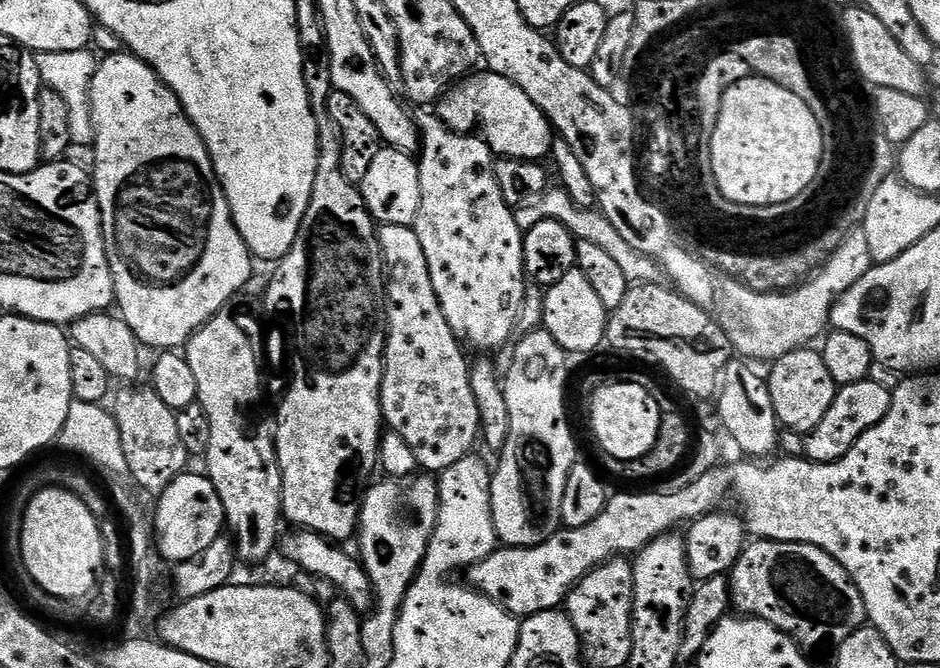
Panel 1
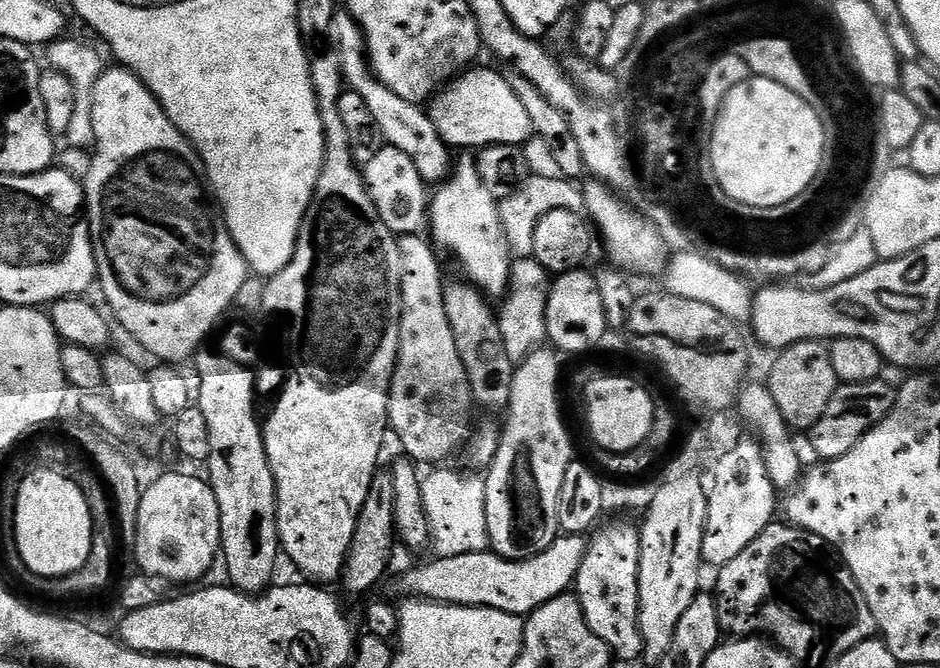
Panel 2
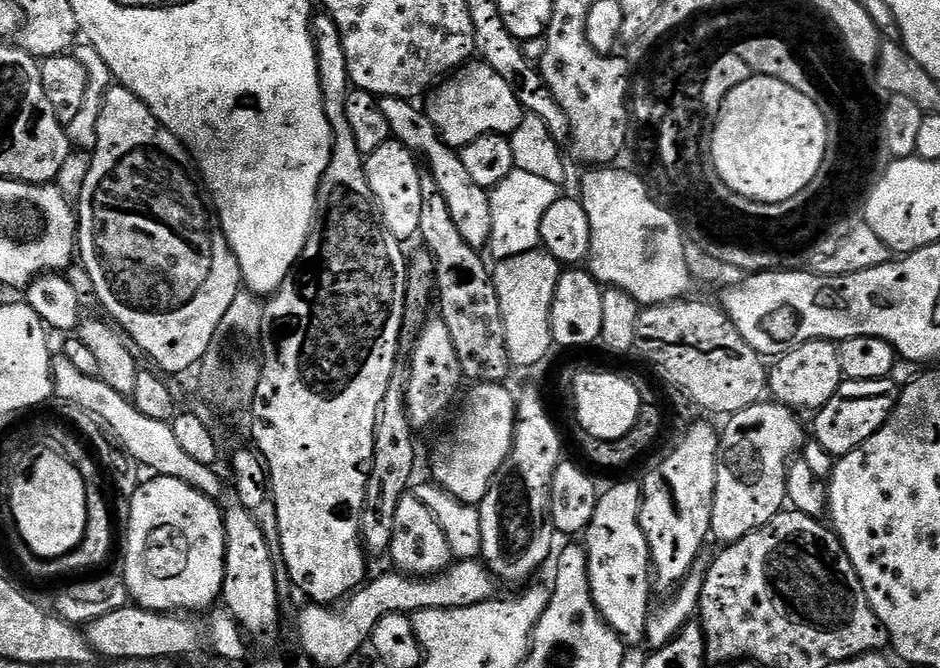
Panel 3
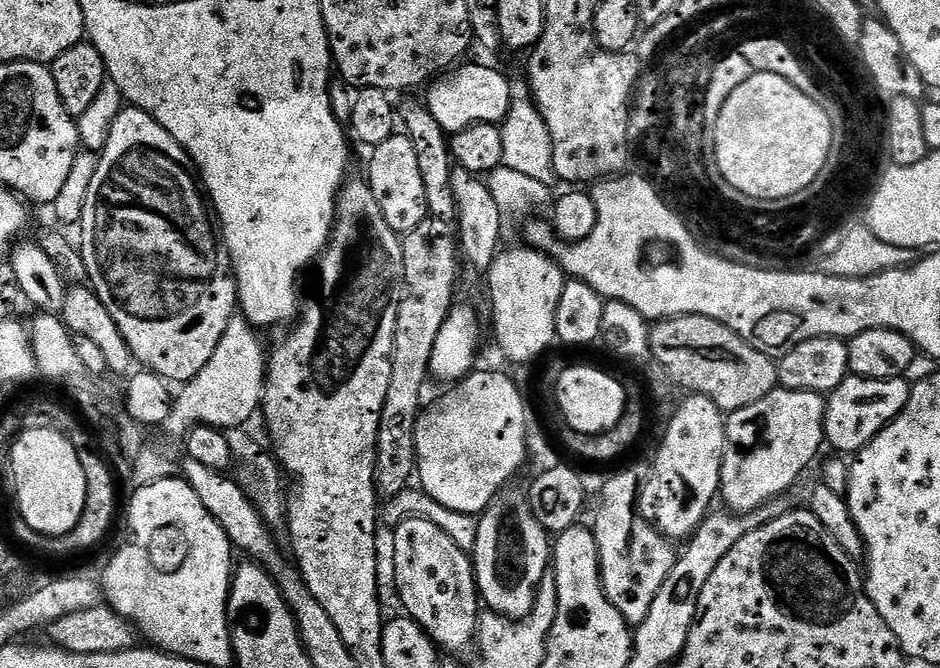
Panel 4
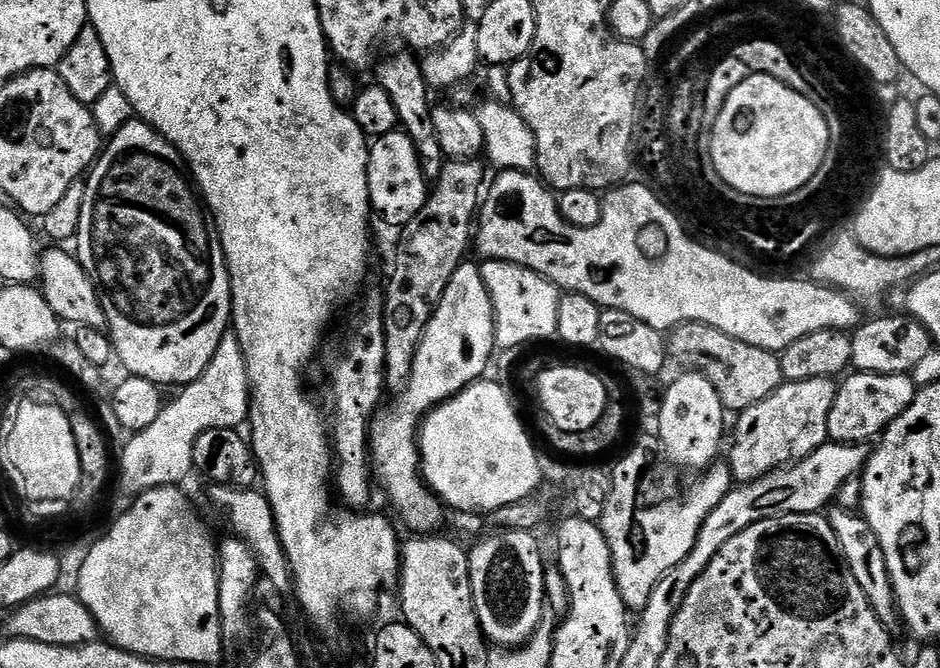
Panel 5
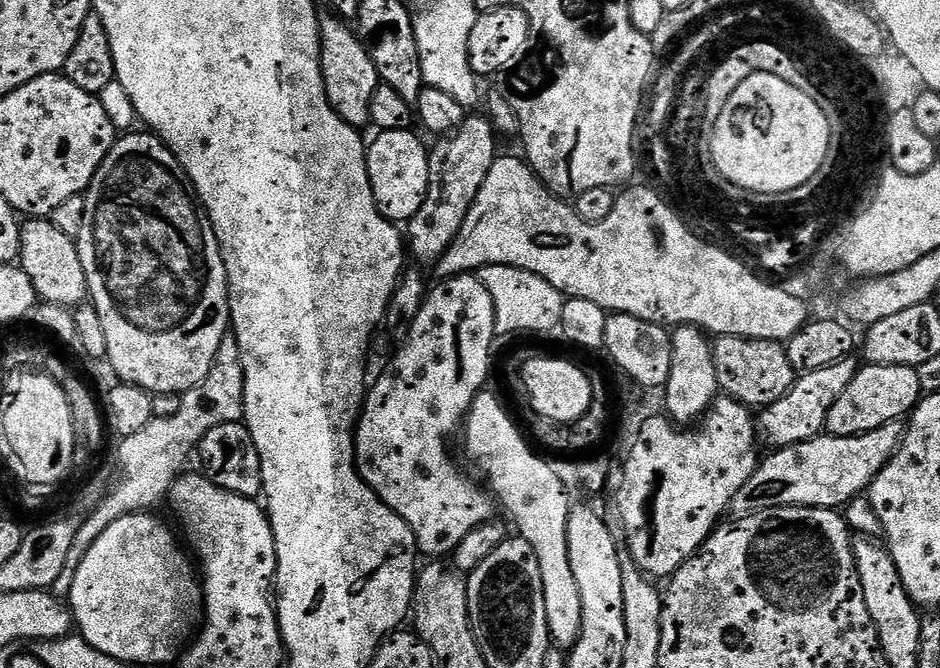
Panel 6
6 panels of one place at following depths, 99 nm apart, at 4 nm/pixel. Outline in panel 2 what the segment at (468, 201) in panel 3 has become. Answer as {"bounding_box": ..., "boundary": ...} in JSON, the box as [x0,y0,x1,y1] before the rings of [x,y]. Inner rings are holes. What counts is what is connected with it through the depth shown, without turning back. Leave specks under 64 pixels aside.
{"bounding_box":[331,10,454,186],"boundary":[[[346,10],[337,11],[331,26],[331,37],[334,38],[342,57],[344,83],[351,91],[362,94],[366,106],[370,106],[370,112],[374,114],[374,120],[378,122],[384,135],[385,145],[402,150],[402,154],[406,154],[406,158],[410,158],[410,162],[418,166],[418,174],[424,179],[425,185],[436,186],[447,180],[454,164],[453,153],[438,134],[438,130],[434,130],[434,122],[421,105],[398,98],[394,90],[387,88],[372,73],[372,67],[368,65],[368,47],[364,41],[364,31]]]}

